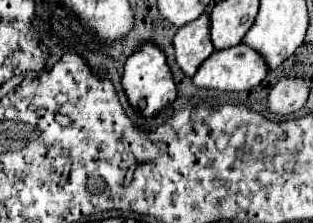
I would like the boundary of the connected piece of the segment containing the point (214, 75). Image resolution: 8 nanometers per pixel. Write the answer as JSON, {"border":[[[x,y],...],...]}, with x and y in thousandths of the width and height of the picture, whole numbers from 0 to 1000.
{"border":[[[760,197],[677,233],[613,341],[613,377],[696,413],[786,413],[818,395],[850,332],[856,314],[837,251],[805,215]]]}

